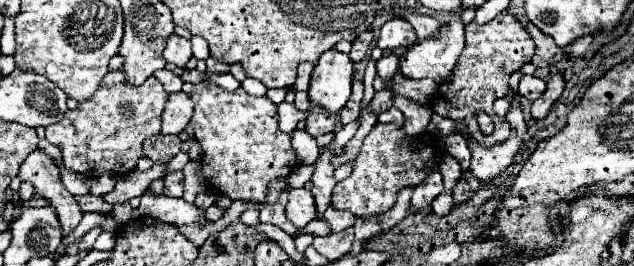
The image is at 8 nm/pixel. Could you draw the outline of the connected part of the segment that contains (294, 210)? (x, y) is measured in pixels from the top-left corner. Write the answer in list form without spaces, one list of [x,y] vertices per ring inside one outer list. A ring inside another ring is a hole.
[[[291,189],[285,213],[287,213],[287,219],[299,229],[305,227],[309,221],[313,221],[317,217],[317,211],[315,211],[315,201],[311,191]]]

